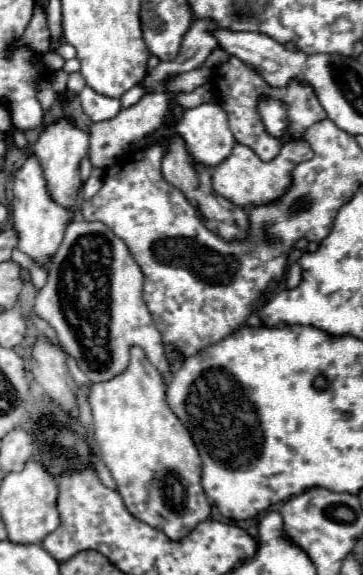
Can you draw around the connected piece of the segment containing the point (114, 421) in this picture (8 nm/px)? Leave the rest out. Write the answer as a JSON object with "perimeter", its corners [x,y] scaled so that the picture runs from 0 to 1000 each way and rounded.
{"perimeter":[[[361,605],[350,647],[317,661],[256,668],[245,703],[256,713],[262,772],[306,817],[350,887],[388,908],[499,939],[543,908],[581,894],[581,877],[548,842],[554,797],[526,755],[455,699],[455,661],[388,605]]]}

